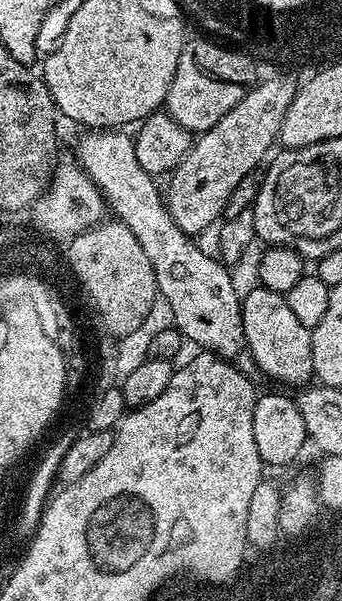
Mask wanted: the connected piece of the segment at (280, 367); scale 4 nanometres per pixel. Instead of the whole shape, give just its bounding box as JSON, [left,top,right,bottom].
[241,286,314,386]

